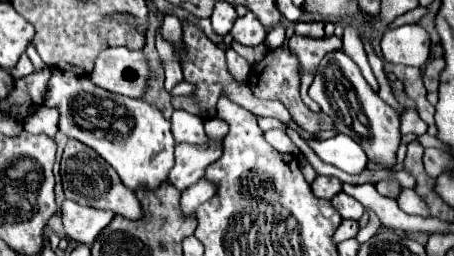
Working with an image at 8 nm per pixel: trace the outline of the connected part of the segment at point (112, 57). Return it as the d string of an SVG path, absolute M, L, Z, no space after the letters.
M110 47L98 55L96 65L88 77L92 83L110 93L140 97L144 93L148 65L142 51Z

